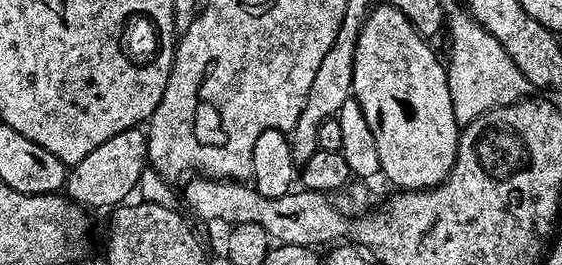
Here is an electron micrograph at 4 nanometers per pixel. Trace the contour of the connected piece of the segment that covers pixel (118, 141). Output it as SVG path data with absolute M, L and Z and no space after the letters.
M139 127L119 132L112 139L101 143L70 168L65 186L68 198L86 208L112 208L122 204L129 193L136 190L139 175L147 166L146 132Z

